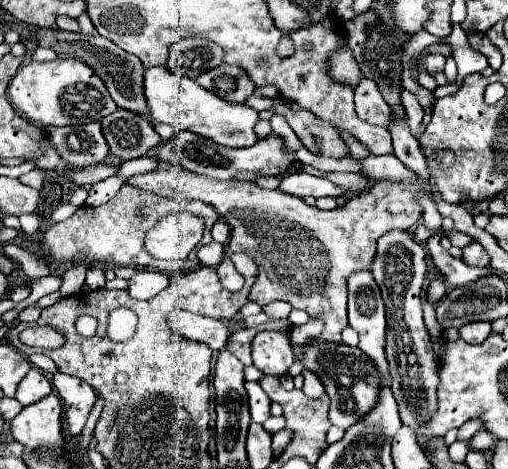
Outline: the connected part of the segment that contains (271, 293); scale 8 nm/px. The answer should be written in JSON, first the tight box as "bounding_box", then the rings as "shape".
{"bounding_box":[127,165,423,343],"shape":[[[169,165],[145,175],[133,175],[127,179],[127,183],[157,197],[203,201],[207,205],[213,205],[217,213],[223,213],[223,219],[231,225],[231,241],[227,253],[241,251],[249,255],[259,267],[257,281],[249,291],[249,301],[255,301],[259,305],[267,305],[271,301],[287,301],[293,309],[303,309],[309,313],[309,317],[323,321],[325,327],[319,339],[325,343],[341,343],[341,331],[347,327],[347,275],[353,271],[371,271],[377,239],[391,229],[411,231],[423,213],[413,189],[403,189],[403,185],[391,185],[389,181],[375,183],[371,193],[349,199],[343,207],[337,207],[333,211],[321,211],[283,191],[265,191],[253,181],[219,181],[181,169],[179,165]]]}

